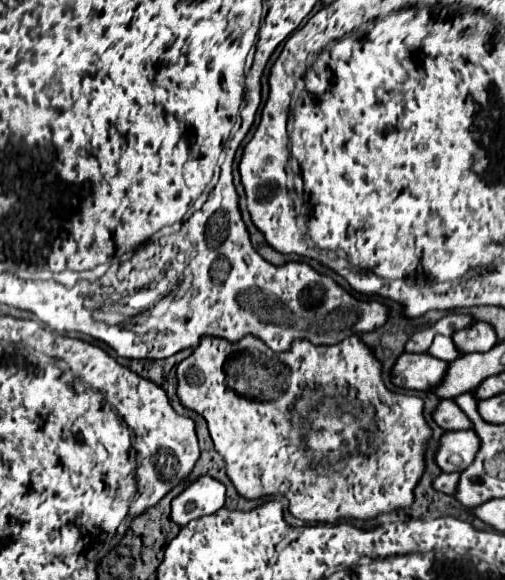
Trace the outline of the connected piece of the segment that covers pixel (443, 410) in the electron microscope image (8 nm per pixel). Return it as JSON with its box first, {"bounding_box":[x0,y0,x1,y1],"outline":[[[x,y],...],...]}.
{"bounding_box":[433,400,473,430],"outline":[[[441,400],[437,410],[433,412],[433,420],[443,430],[469,430],[473,426],[471,420],[465,418],[465,412],[461,412],[461,408],[457,408],[455,400]]]}

